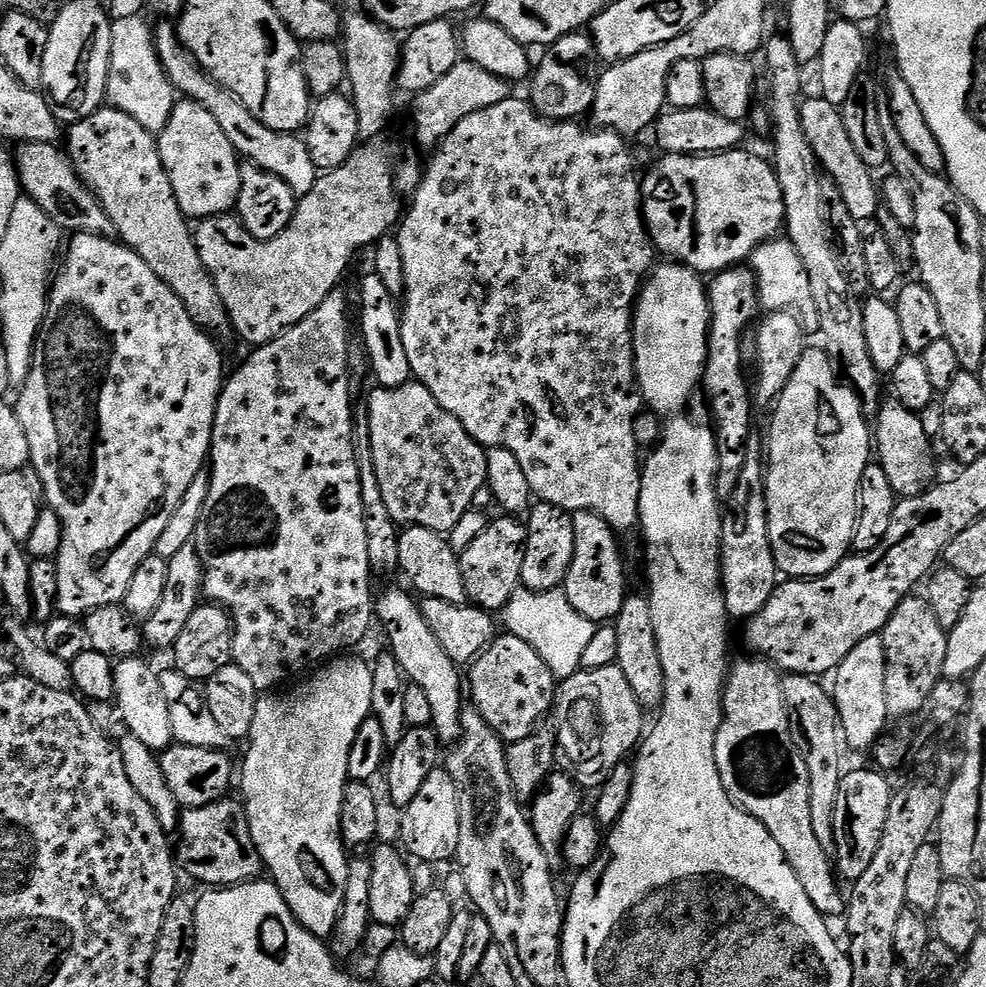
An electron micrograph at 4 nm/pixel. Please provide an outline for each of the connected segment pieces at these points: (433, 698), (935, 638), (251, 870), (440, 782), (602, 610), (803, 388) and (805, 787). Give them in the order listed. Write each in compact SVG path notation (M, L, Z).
M388 588L384 593L377 595L374 600L374 616L384 627L384 632L388 635L388 644L390 655L400 663L400 670L405 677L414 686L419 686L426 693L426 699L430 702L430 718L432 719L431 727L436 730L436 737L439 738L441 745L451 746L460 738L460 719L466 707L466 684L462 679L461 665L454 663L450 654L442 650L442 642L434 638L434 630L426 626L426 618L422 614L419 603L414 599L411 600L406 593L400 588Z
M923 595L905 598L894 610L883 633L886 646L886 706L889 717L912 716L925 711L934 686L943 677L948 632L938 626L938 617Z
M232 799L210 802L210 806L185 808L180 817L179 863L183 871L185 868L194 879L208 884L204 886L246 884L265 871L264 861L261 860L254 846L254 838L250 834L248 813L239 799Z
M447 767L434 769L430 778L426 778L426 783L418 789L414 802L410 802L410 806L406 806L399 815L399 843L413 861L425 860L428 864L440 864L443 860L451 861L455 857L460 829L460 803L458 786L454 786L454 778L450 778Z
M573 512L571 518L574 522L574 562L570 562L570 570L566 574L562 590L570 606L574 606L574 610L578 610L578 614L588 620L615 621L630 592L624 556L616 541L619 540L617 533L593 512Z
M805 350L780 399L775 401L775 408L768 440L766 436L770 546L774 550L777 569L785 577L824 576L849 555L856 529L858 482L862 482L862 470L866 470L873 455L874 436L860 406L860 397L841 379L833 360L823 350Z
M748 659L752 660L740 660L737 664L735 661L729 667L724 682L724 717L718 726L718 738L714 742L722 786L726 786L735 804L740 805L755 820L762 822L766 830L770 830L770 838L774 838L774 842L782 846L786 862L790 862L794 874L798 874L802 890L810 894L810 902L814 902L816 909L826 918L843 917L846 912L846 896L843 891L840 893L841 881L838 879L833 857L822 850L822 842L818 842L818 837L814 834L813 819L810 818L810 774L806 774L806 762L802 762L802 754L790 730L790 718L786 702L782 698L781 673L776 665L766 659Z

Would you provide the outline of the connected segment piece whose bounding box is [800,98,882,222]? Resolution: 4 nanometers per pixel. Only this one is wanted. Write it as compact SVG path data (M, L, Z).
M819 98L805 99L800 106L800 118L802 130L805 131L816 159L820 161L821 169L826 173L827 179L834 181L838 190L842 190L842 198L846 201L850 214L854 214L858 222L871 221L882 203L878 180L872 177L873 169L862 162L862 158L858 158L858 153L854 151L854 145L846 134L846 126L842 126L839 107Z

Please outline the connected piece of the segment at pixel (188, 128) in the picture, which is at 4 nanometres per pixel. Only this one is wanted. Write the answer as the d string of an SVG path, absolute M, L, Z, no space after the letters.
M187 98L181 99L172 107L166 126L158 134L158 143L164 169L170 178L170 186L174 186L174 198L178 198L178 206L184 211L185 216L199 222L208 216L222 216L235 209L240 189L241 161L230 138L222 134L222 126L218 126L214 114L210 114L206 106Z

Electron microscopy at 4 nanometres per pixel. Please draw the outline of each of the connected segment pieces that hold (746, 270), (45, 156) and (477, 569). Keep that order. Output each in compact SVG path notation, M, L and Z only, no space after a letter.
M751 267L726 268L715 273L711 280L706 288L710 323L708 360L704 363L702 392L708 395L708 404L712 407L711 423L716 433L716 450L720 455L716 490L721 497L727 498L734 490L736 476L744 465L744 455L748 452L748 437L754 432L752 428L754 400L750 395L749 377L748 380L744 377L744 331L748 327L748 331L753 327L757 319L756 312L761 311L761 306L756 289L756 275Z
M22 144L15 149L16 177L20 180L23 195L38 202L42 210L65 233L85 232L95 236L116 236L114 222L98 202L98 198L80 180L68 153L56 144Z
M508 514L497 515L489 519L488 525L466 546L466 550L459 553L462 582L466 586L468 600L475 607L484 609L489 614L499 613L510 602L517 588L521 587L522 554L524 543L528 540L528 530L519 519Z

